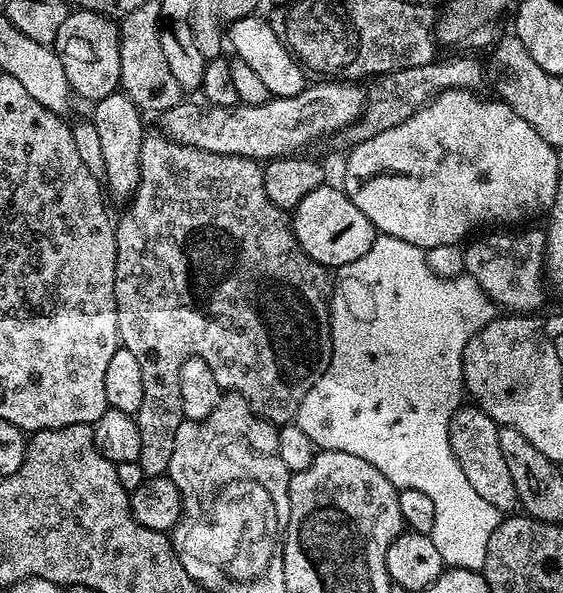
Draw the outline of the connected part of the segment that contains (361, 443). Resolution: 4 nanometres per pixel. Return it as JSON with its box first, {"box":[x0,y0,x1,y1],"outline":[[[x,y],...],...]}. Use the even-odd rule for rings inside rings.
{"box":[296,234,503,571],"outline":[[[378,234],[377,240],[359,257],[359,261],[351,261],[347,265],[336,268],[333,295],[329,298],[329,332],[333,342],[331,361],[325,372],[307,389],[307,397],[303,397],[303,405],[299,405],[299,413],[296,417],[296,425],[311,437],[314,448],[322,451],[338,451],[339,453],[352,453],[354,457],[363,457],[370,465],[375,465],[387,481],[398,489],[419,489],[419,493],[431,497],[435,504],[435,529],[433,540],[435,549],[439,549],[439,557],[443,557],[446,568],[462,567],[468,571],[481,571],[485,566],[487,557],[487,541],[491,541],[491,533],[501,524],[503,512],[483,501],[474,487],[470,486],[466,474],[460,469],[459,461],[452,452],[449,440],[449,422],[462,406],[461,395],[465,391],[465,374],[463,373],[463,353],[475,337],[475,333],[481,331],[481,299],[473,299],[473,282],[465,277],[446,277],[436,275],[429,263],[425,260],[425,251],[420,247],[411,245],[407,241],[399,241],[390,235]]]}

